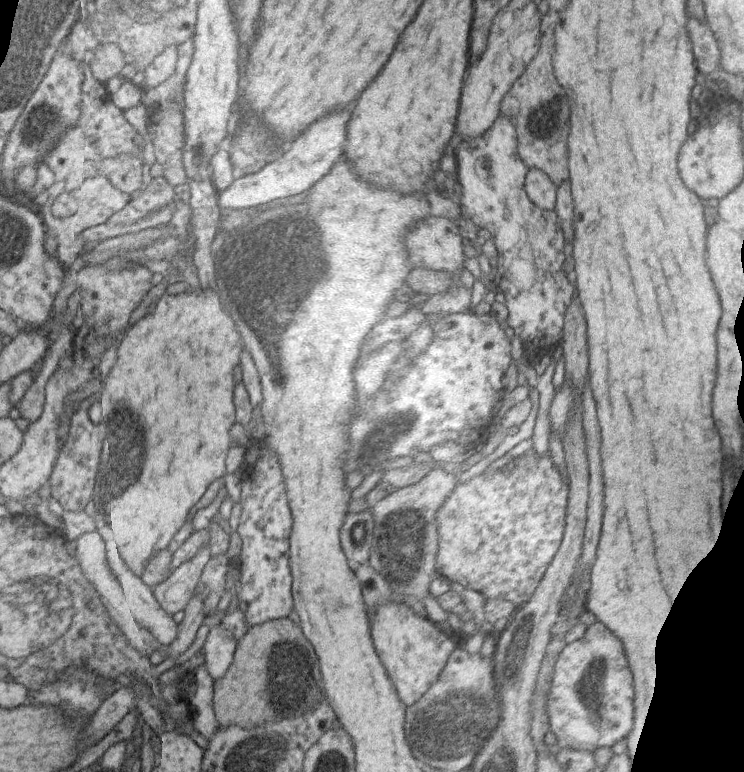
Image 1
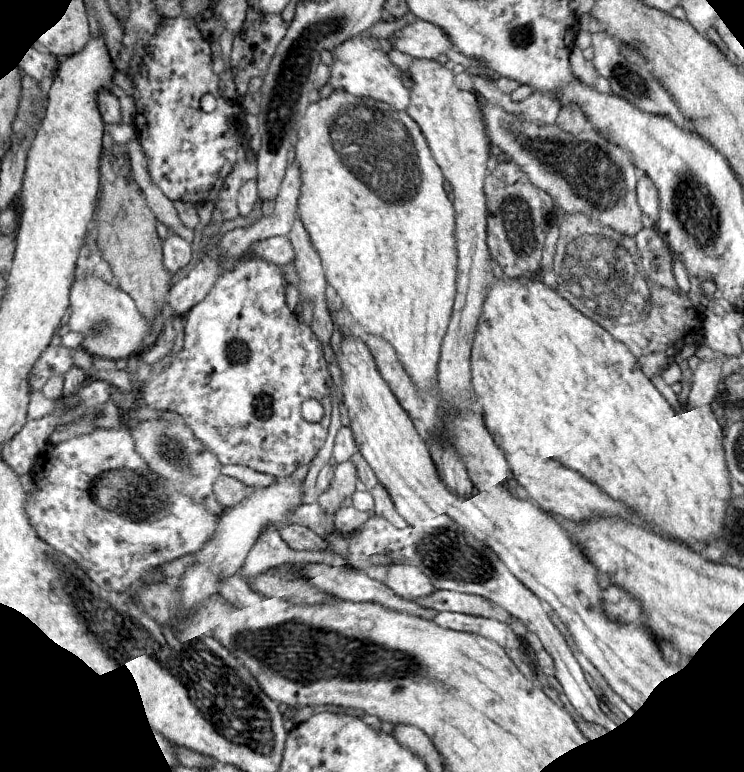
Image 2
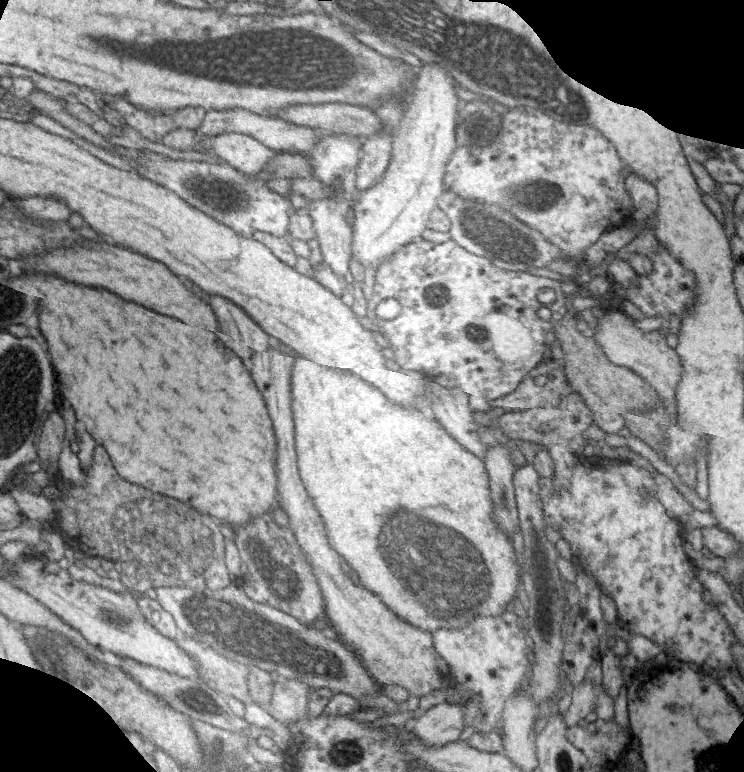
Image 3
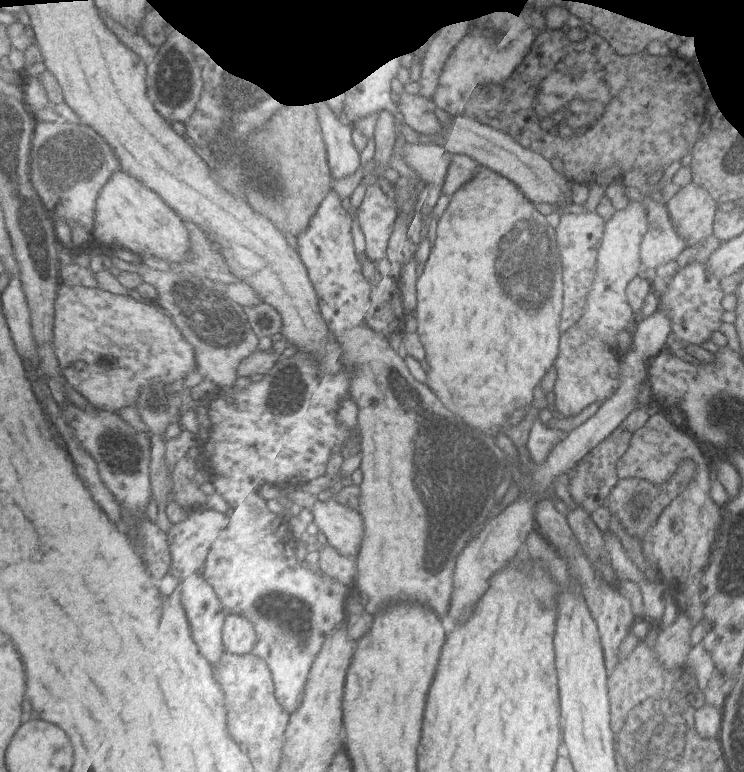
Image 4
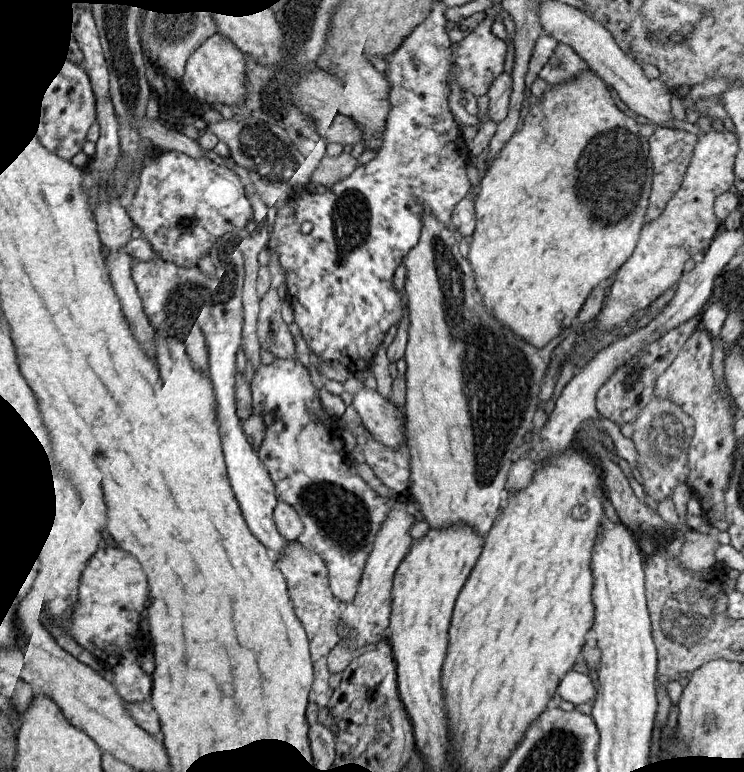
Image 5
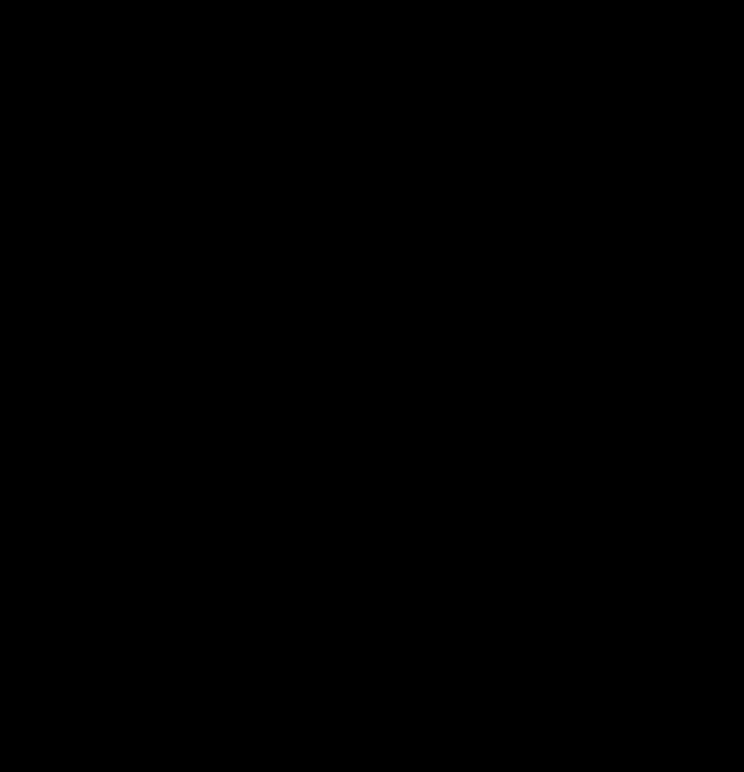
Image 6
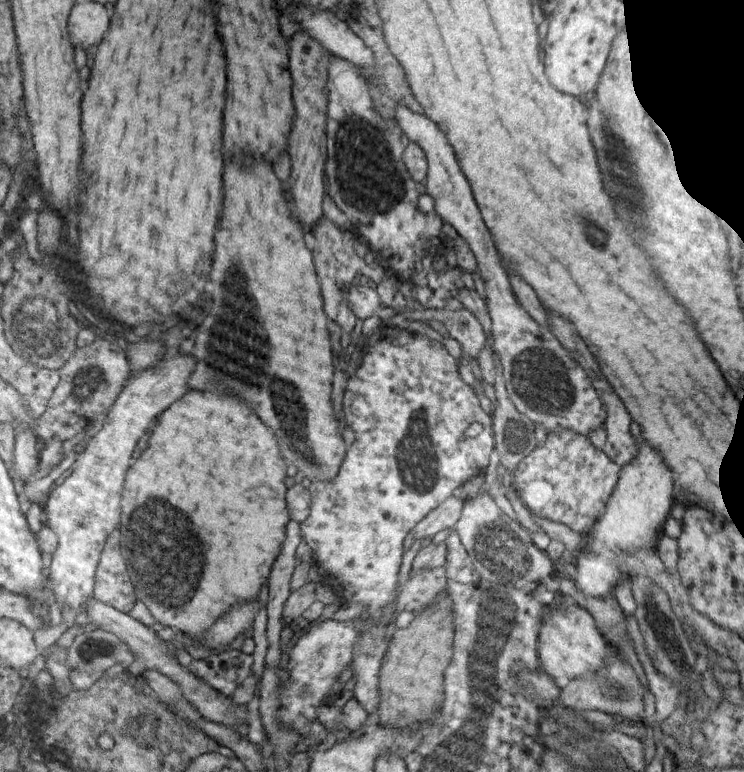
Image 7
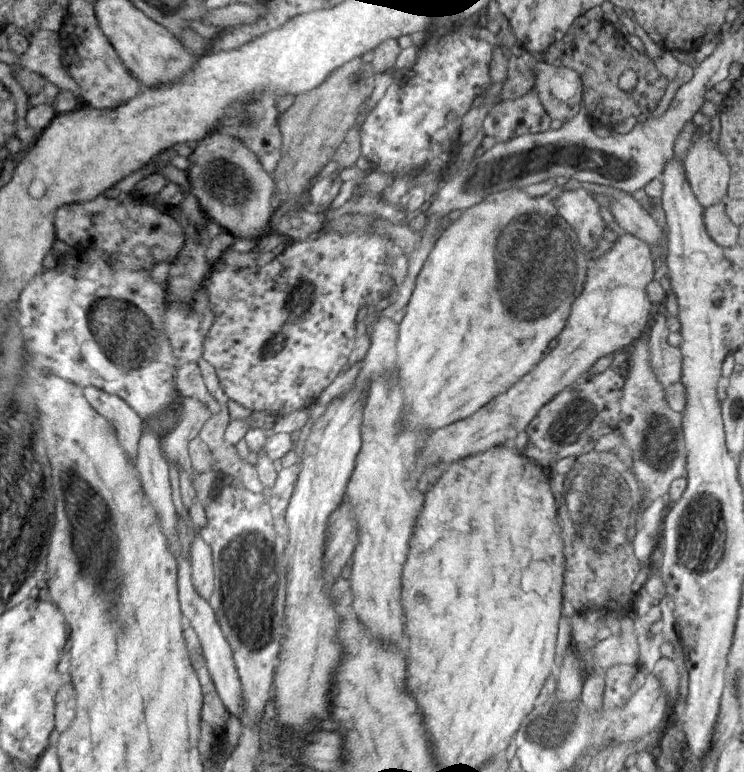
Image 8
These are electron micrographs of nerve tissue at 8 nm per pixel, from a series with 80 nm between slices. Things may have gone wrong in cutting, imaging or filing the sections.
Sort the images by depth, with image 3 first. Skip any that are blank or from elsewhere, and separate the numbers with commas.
3, 2, 8, 7, 5, 4, 1

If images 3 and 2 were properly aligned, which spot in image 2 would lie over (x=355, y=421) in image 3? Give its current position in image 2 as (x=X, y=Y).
(x=394, y=311)

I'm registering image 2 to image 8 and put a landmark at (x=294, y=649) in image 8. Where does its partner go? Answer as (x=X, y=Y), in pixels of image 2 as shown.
(x=519, y=555)

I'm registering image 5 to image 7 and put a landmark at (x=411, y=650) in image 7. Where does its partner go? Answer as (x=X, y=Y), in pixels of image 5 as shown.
(x=385, y=37)

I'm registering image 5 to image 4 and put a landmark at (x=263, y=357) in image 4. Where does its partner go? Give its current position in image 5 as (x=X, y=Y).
(x=331, y=174)

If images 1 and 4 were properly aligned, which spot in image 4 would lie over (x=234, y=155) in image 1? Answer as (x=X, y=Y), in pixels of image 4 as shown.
(x=532, y=571)

